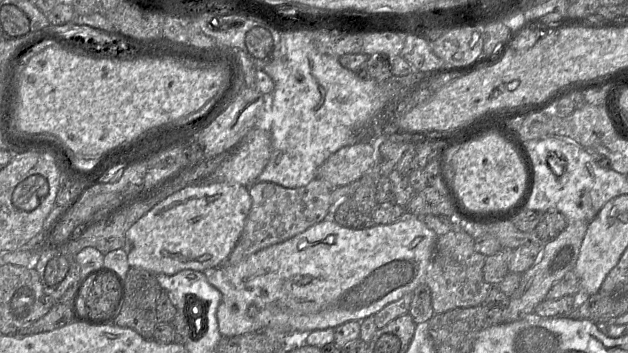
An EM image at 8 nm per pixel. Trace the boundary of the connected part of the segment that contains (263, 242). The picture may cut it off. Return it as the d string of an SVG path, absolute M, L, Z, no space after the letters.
M317 176L298 188L286 188L271 182L254 182L248 186L252 206L240 238L222 265L236 265L248 256L286 241L328 218L333 188Z

